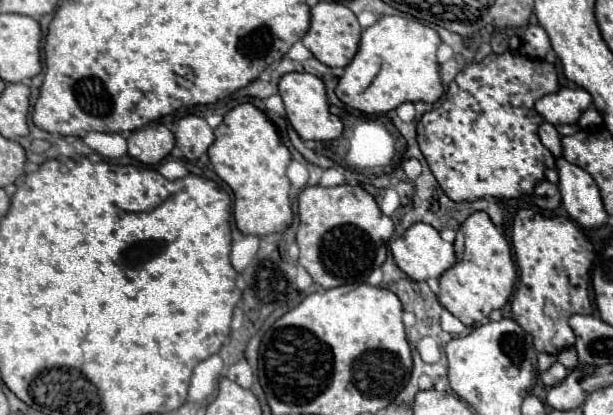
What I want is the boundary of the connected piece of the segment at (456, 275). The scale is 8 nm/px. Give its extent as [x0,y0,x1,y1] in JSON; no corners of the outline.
[439,212,517,326]

